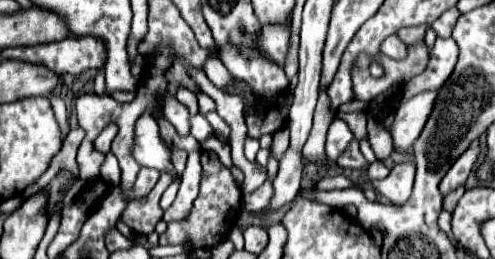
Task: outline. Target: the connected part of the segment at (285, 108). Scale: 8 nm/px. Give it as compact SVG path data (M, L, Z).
M232 76L232 80L234 80L234 84L226 86L224 92L234 94L244 100L245 121L249 137L259 139L264 134L273 134L284 124L286 126L287 116L292 105L290 92L278 92L272 98L262 98L248 84L242 84L242 80L236 80L234 76Z

